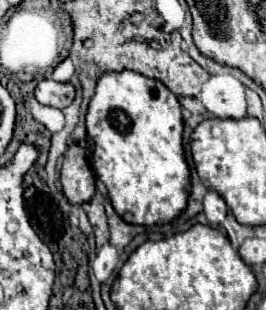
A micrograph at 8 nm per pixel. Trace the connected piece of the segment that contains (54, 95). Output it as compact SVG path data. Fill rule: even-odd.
M43 79L35 87L35 97L41 105L51 105L51 107L67 107L75 99L75 87L71 83L59 83L53 79Z

